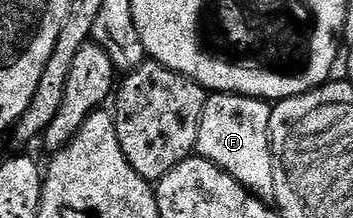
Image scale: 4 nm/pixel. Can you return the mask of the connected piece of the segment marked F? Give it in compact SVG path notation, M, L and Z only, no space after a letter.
M233 92L211 95L206 101L204 118L198 135L197 155L220 166L236 182L240 182L254 196L273 201L276 194L278 169L270 143L270 123L273 107L257 96L240 96Z

